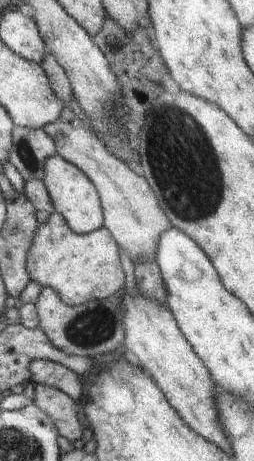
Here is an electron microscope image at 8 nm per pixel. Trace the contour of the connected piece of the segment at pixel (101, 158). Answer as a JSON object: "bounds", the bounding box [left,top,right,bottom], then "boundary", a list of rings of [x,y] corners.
{"bounds":[44,106,171,261],"boundary":[[[68,106],[62,117],[44,126],[58,147],[58,154],[83,171],[98,189],[103,206],[103,226],[115,238],[115,242],[128,251],[132,261],[136,258],[156,258],[158,243],[171,227],[151,184],[144,176],[137,175],[127,163],[107,150],[96,133],[89,128]]]}

